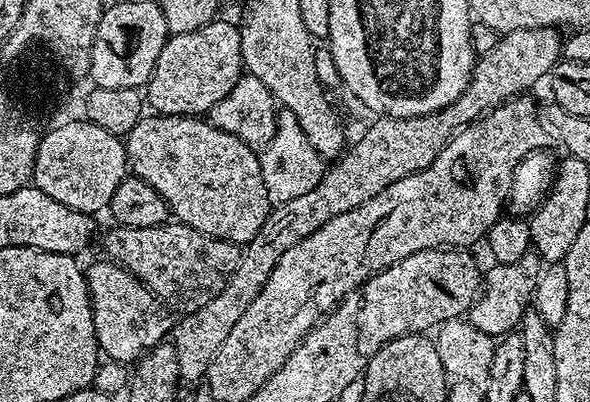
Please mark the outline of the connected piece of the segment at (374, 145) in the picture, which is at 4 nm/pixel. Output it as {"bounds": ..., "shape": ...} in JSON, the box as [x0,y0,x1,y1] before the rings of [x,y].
{"bounds":[172,26,564,382],"shape":[[[552,26],[514,29],[503,33],[493,50],[475,61],[469,84],[452,104],[424,116],[380,116],[373,119],[374,122],[363,132],[362,139],[354,147],[351,145],[331,165],[335,165],[331,170],[329,167],[323,173],[312,192],[304,192],[304,196],[296,196],[296,200],[277,203],[264,220],[259,234],[244,246],[240,264],[236,272],[232,272],[220,296],[216,296],[216,300],[208,300],[204,308],[181,315],[177,319],[172,330],[172,342],[177,347],[181,377],[190,382],[197,378],[198,381],[205,379],[206,369],[212,364],[216,352],[220,352],[220,344],[228,340],[228,332],[232,332],[236,320],[240,320],[240,316],[248,312],[248,304],[252,304],[252,300],[260,296],[260,288],[268,284],[272,268],[276,268],[280,256],[284,256],[284,252],[288,252],[292,244],[300,244],[304,236],[312,236],[312,232],[328,224],[332,216],[340,216],[340,212],[352,212],[352,208],[360,208],[364,200],[372,200],[372,197],[386,190],[396,180],[422,171],[463,127],[479,121],[495,107],[529,91],[526,89],[541,79],[543,81],[552,67],[561,61],[564,40],[560,34],[561,31]]]}

